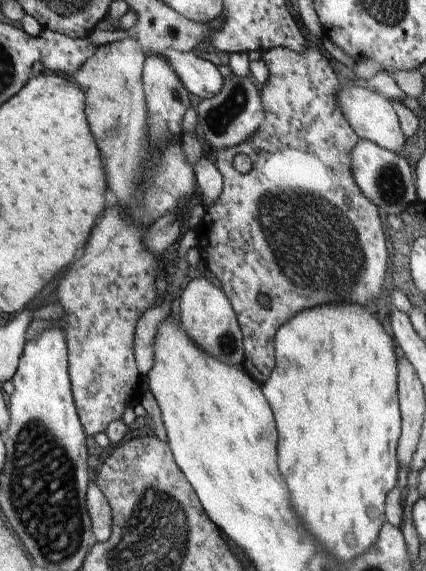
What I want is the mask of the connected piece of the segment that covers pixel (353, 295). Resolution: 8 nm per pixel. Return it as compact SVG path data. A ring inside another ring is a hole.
M309 46L301 54L289 48L273 48L263 52L261 60L269 70L267 82L259 88L265 122L239 146L215 152L215 168L223 178L223 190L217 204L205 210L193 230L199 240L195 248L201 256L201 268L209 268L217 278L221 292L225 292L237 316L243 334L245 368L263 382L275 366L275 332L295 312L329 302L353 302L373 308L383 290L385 270L391 266L387 266L389 250L385 248L385 232L381 230L377 206L353 182L349 152L359 136L337 108L335 94L341 84L329 66L329 58L315 46ZM235 154L245 154L251 160L247 174L239 174L231 166ZM261 166L275 166L275 182L265 178Z

